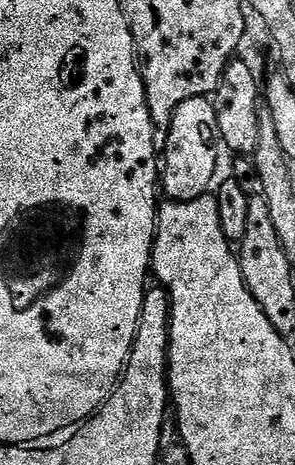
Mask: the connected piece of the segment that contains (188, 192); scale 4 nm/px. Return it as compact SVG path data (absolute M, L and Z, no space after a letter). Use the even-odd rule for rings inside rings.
M195 97L180 106L170 122L172 146L168 149L168 169L166 165L162 189L173 201L199 201L207 198L211 189L219 190L229 180L230 153L222 139L217 106L210 102L203 97Z

